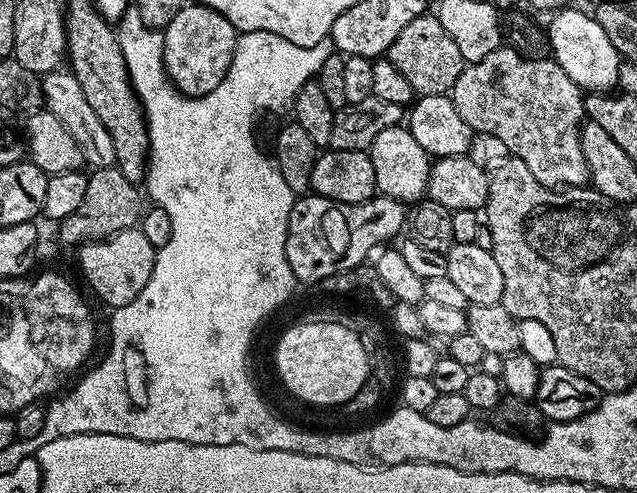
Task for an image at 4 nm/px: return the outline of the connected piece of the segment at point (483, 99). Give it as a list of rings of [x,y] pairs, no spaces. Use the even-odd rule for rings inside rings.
[[[500,47],[483,61],[471,61],[456,79],[452,90],[454,106],[460,111],[460,119],[468,123],[475,133],[496,135],[508,147],[511,155],[522,160],[536,175],[541,185],[549,189],[559,187],[582,187],[590,180],[588,163],[582,151],[581,128],[586,117],[586,102],[583,90],[579,89],[553,59],[541,61],[521,57],[515,49]]]

